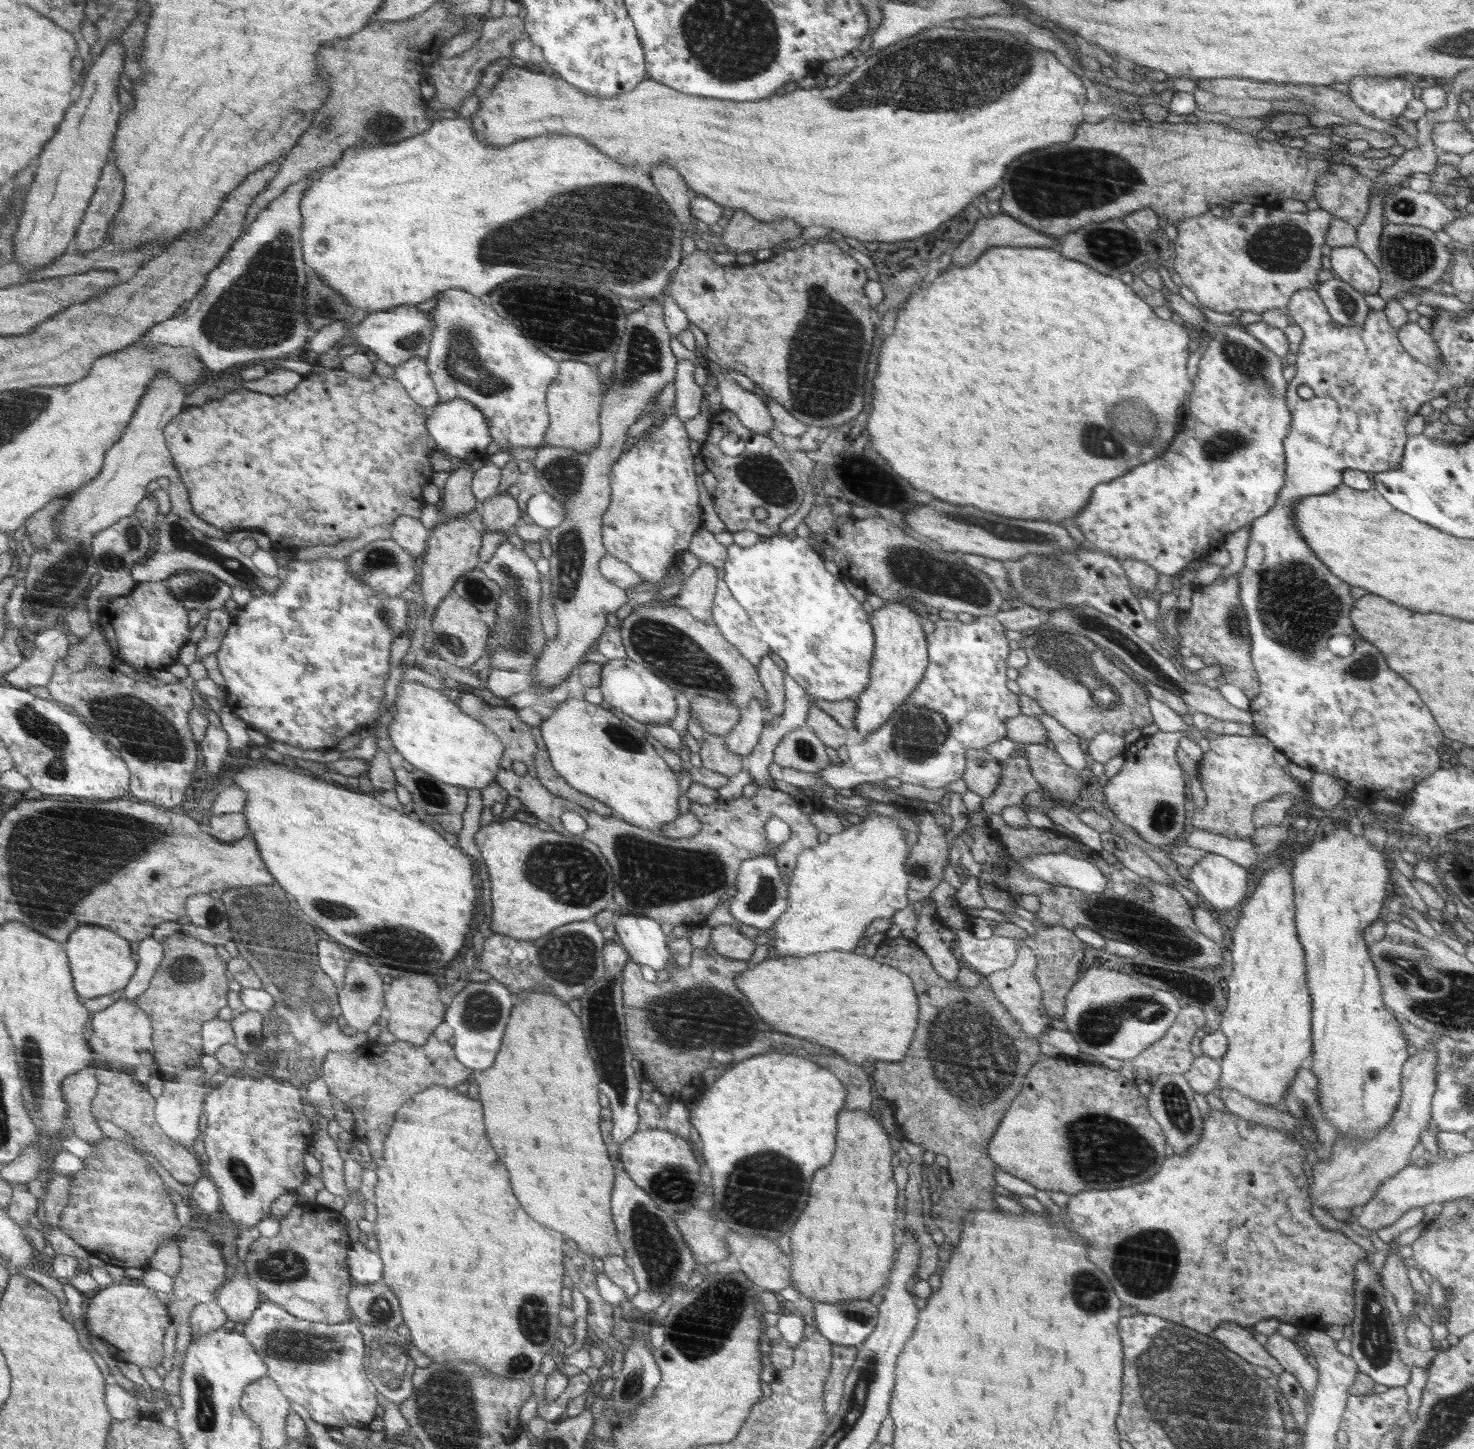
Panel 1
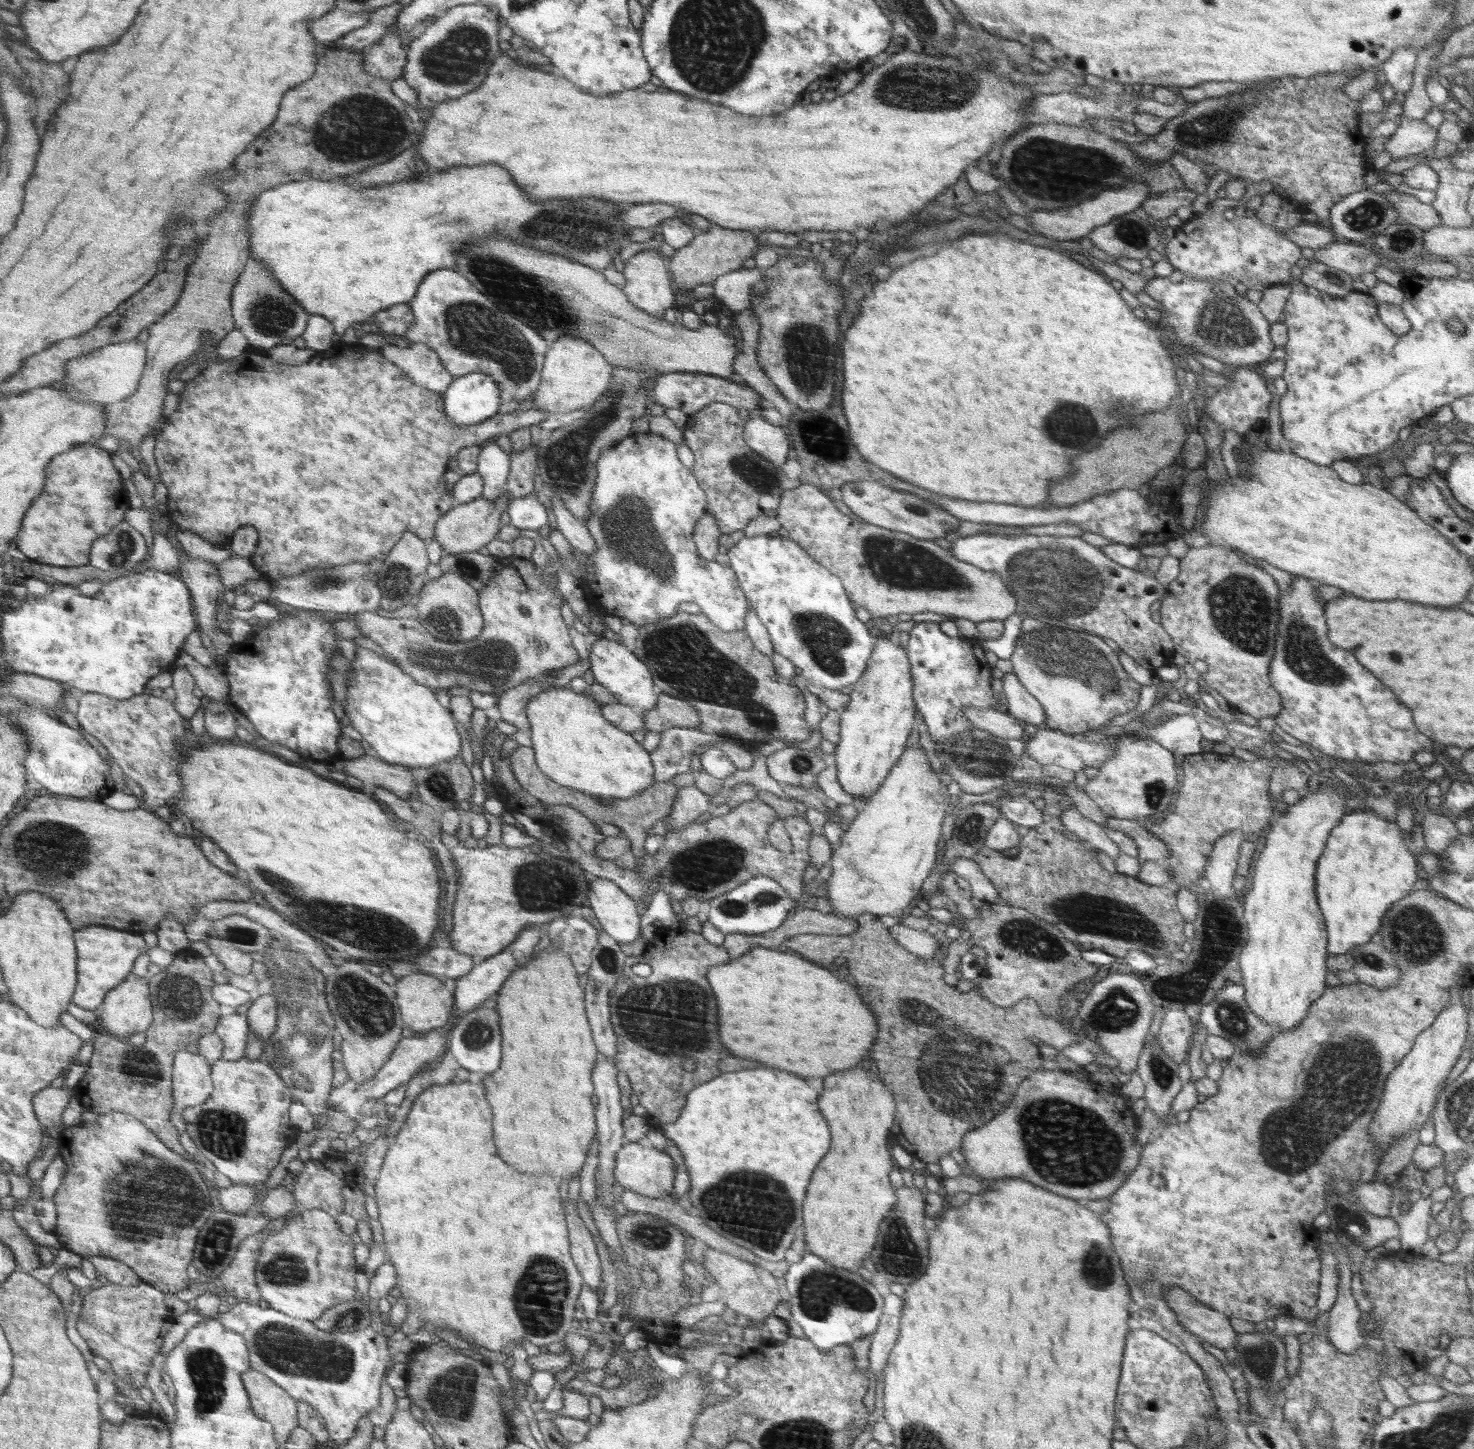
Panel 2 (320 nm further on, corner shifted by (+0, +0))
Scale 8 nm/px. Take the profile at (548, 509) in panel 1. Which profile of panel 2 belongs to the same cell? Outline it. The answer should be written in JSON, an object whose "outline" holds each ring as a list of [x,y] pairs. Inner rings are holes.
{"outline":[[[533,494],[511,500],[507,509],[510,525],[538,531],[548,523],[547,509]]]}

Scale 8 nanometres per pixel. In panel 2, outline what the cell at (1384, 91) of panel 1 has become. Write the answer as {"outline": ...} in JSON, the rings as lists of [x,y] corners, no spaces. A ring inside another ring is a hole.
{"outline":[[[1398,47],[1380,68],[1384,71],[1388,84],[1397,92],[1406,94],[1413,81],[1413,70],[1417,61],[1417,50],[1410,47]]]}

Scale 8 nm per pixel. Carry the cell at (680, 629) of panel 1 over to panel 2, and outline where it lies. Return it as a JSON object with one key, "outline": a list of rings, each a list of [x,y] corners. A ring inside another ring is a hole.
{"outline":[[[676,613],[667,619],[638,626],[633,653],[647,664],[655,675],[658,692],[669,694],[691,704],[697,710],[697,729],[710,732],[726,732],[739,737],[742,743],[755,746],[785,740],[786,744],[806,741],[808,724],[804,720],[804,696],[798,687],[792,686],[787,678],[776,672],[774,661],[755,649],[754,642],[745,629],[726,632],[715,625],[705,614]]]}

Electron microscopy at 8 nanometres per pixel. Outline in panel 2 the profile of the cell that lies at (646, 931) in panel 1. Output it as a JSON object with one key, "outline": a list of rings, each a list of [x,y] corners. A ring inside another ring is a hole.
{"outline":[[[599,877],[590,887],[588,906],[599,920],[602,931],[619,943],[631,943],[642,935],[642,916],[634,898],[614,881]]]}

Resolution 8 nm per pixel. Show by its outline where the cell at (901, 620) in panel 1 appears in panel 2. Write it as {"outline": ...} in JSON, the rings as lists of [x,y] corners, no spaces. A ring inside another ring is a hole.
{"outline":[[[881,636],[879,644],[868,659],[866,672],[850,692],[850,702],[842,711],[840,740],[835,747],[834,762],[840,786],[850,796],[869,798],[882,786],[884,780],[903,756],[908,734],[912,732],[916,705],[912,700],[914,681],[908,652],[894,645],[890,638]]]}

